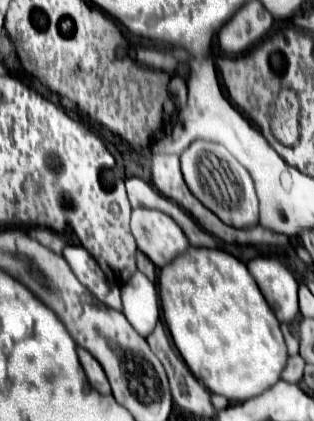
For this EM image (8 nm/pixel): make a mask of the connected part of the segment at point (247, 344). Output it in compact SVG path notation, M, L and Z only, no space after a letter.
M187 248L183 256L159 270L159 296L163 318L181 358L213 394L223 394L231 402L245 402L279 382L287 364L287 346L279 322L267 306L247 266L219 248Z

